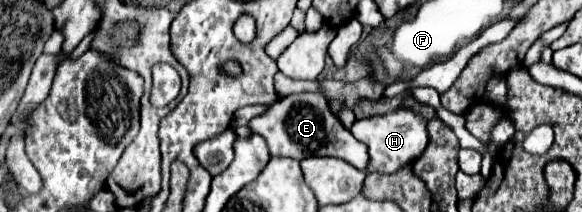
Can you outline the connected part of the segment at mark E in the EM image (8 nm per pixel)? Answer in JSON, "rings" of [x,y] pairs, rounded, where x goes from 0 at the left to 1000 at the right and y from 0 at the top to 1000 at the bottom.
{"rings":[[[512,439],[481,458],[460,524],[430,561],[426,599],[433,627],[457,656],[467,741],[502,741],[502,750],[526,750],[526,741],[577,741],[588,750],[612,797],[629,797],[632,778],[632,712],[629,684],[619,675],[570,533],[564,476],[546,439]]]}

